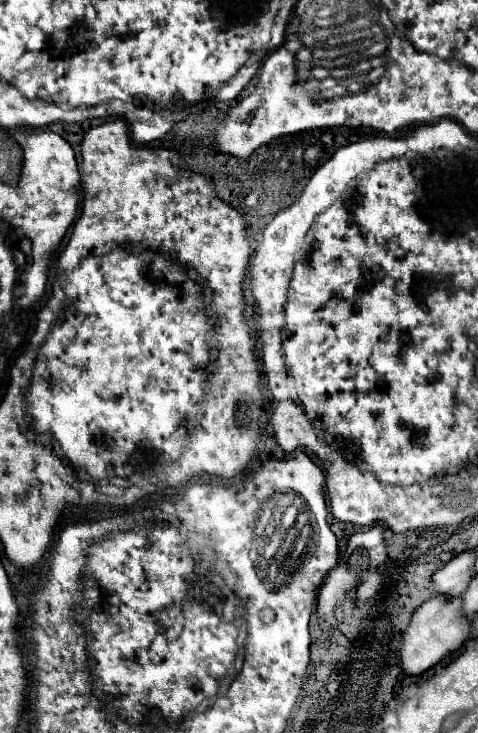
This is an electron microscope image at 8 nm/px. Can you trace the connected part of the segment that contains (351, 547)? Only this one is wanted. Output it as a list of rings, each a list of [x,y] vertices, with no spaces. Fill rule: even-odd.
[[[371,526],[369,530],[363,530],[363,532],[357,532],[349,538],[349,544],[347,544],[347,550],[341,554],[339,558],[339,564],[327,574],[321,590],[319,590],[319,614],[321,618],[327,618],[327,614],[335,608],[335,602],[337,602],[337,596],[343,592],[343,590],[349,590],[353,586],[359,584],[359,578],[361,574],[365,574],[367,570],[373,570],[377,568],[379,564],[385,562],[387,558],[387,552],[385,552],[385,540],[383,540],[383,534],[385,534],[385,528],[383,526]]]

